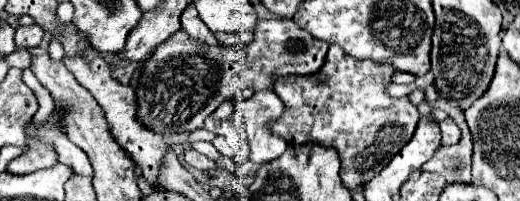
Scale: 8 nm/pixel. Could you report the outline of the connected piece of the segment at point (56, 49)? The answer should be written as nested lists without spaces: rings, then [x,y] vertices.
[[[56,34],[56,36],[54,36],[54,40],[52,40],[52,42],[50,42],[50,46],[48,46],[48,52],[50,52],[50,56],[52,56],[54,60],[62,60],[62,58],[64,58],[62,34]]]

